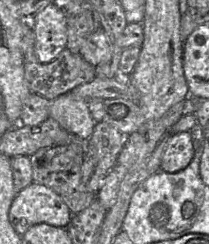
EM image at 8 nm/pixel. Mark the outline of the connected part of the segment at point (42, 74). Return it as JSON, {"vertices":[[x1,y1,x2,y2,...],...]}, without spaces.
{"vertices":[[31,20,23,21,22,52,24,59,24,75,32,93,52,101,56,97,71,92,74,88,92,81,96,77,95,66,91,65,80,54,72,53,65,48,53,61,40,63,34,52,34,33]]}

